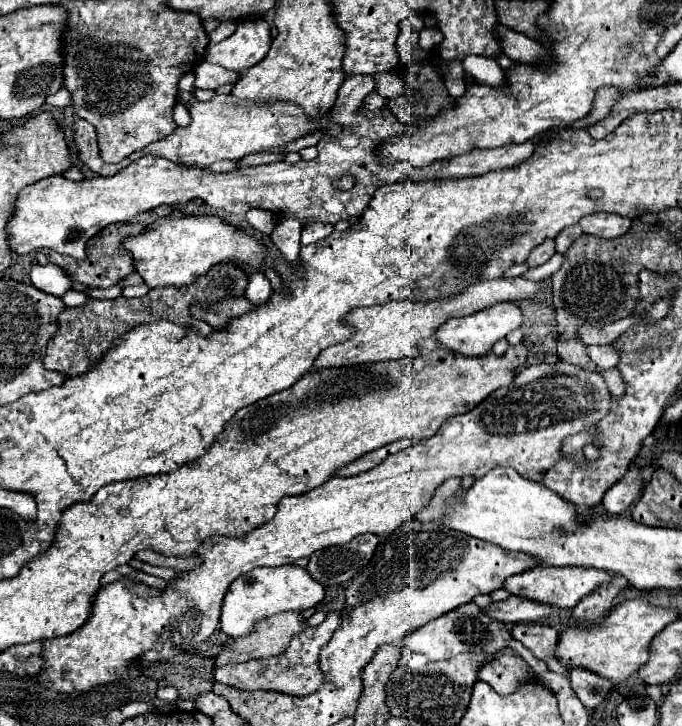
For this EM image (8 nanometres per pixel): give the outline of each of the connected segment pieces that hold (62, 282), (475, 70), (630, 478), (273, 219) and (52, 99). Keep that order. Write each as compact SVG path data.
M34 265L30 269L30 281L36 289L56 297L62 297L72 285L68 275L64 275L56 265Z
M468 55L466 59L462 61L464 65L464 71L476 81L476 83L484 83L484 85L490 85L490 87L506 87L506 77L502 73L502 67L494 61L494 59L488 59L488 57L478 57L478 55Z
M628 469L626 475L606 491L602 503L608 513L622 513L638 499L640 489L642 489L640 469Z
M250 209L246 213L248 223L263 235L270 236L278 224L278 214L262 209Z
M62 87L58 93L50 95L50 97L46 99L46 103L56 105L56 107L66 107L66 105L70 105L70 93L68 93L68 91Z

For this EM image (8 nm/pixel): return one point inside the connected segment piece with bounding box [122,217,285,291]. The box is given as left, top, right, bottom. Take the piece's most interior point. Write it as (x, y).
(176, 252)

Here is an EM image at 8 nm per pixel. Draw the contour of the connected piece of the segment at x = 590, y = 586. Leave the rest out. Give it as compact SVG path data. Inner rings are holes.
M536 565L524 573L512 575L504 581L504 589L510 595L516 597L524 597L530 601L538 601L538 603L546 603L558 609L572 609L576 607L576 603L592 593L596 587L604 585L610 579L610 573L598 571L598 569L586 569L586 567L544 567L544 565Z

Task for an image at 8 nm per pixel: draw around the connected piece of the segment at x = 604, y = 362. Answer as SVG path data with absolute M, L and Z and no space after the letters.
M592 345L588 347L588 355L600 369L610 369L616 367L620 361L620 351L614 345Z

